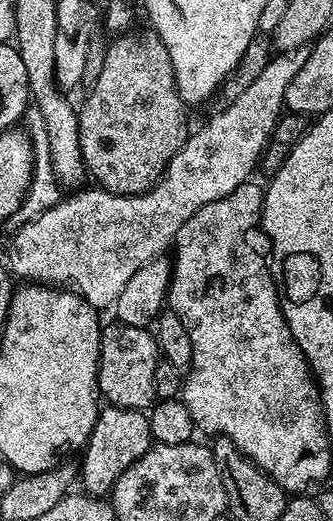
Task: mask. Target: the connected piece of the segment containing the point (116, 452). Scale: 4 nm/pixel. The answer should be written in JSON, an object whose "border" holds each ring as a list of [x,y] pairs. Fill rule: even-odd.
{"border":[[[106,406],[96,418],[96,426],[88,438],[86,447],[81,453],[80,484],[85,491],[95,498],[106,498],[114,491],[114,484],[152,446],[150,418],[145,411],[137,408],[115,408]]]}

